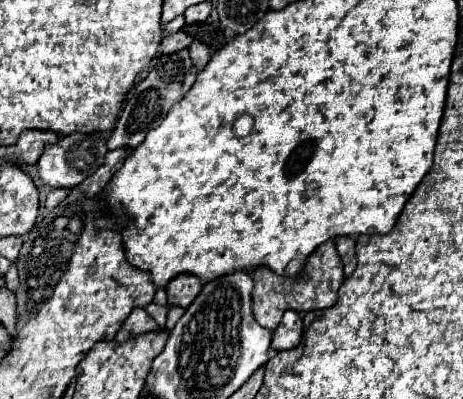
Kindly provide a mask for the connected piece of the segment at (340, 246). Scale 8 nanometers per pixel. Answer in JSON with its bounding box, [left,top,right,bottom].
[335,237,357,277]

